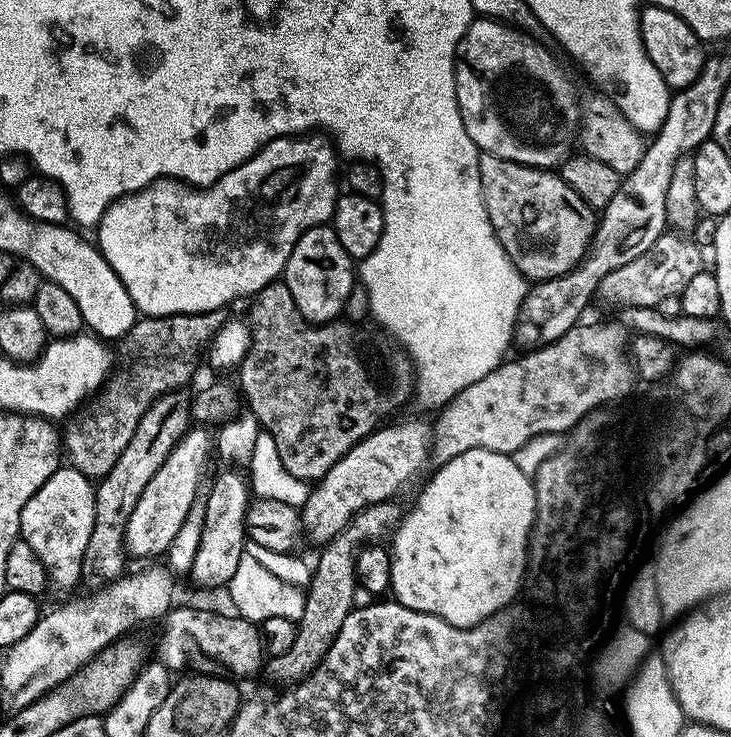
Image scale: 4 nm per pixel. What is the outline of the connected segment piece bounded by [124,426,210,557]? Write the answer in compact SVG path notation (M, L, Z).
M204 426L189 427L174 446L174 450L170 450L166 462L158 466L158 474L154 474L154 478L146 482L138 504L134 506L133 513L124 526L124 547L129 557L163 557L167 553L174 536L186 519L196 486L202 477L200 470L208 456L208 448L210 452L208 432L209 429Z

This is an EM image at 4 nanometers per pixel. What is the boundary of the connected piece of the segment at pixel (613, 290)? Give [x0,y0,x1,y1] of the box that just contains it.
[598,234,702,309]

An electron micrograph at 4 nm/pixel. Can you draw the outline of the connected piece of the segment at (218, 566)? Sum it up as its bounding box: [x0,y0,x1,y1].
[188,470,250,588]

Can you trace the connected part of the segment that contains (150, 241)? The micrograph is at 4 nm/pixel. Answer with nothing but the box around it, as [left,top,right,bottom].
[94,134,338,317]

